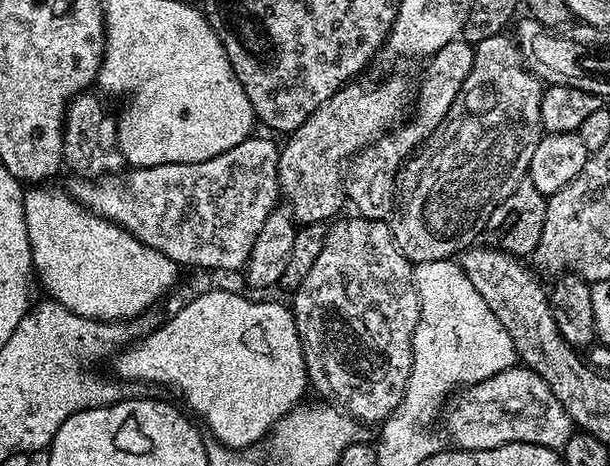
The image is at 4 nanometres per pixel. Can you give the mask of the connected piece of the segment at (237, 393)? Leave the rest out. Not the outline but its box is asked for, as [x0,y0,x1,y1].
[112,290,308,450]

